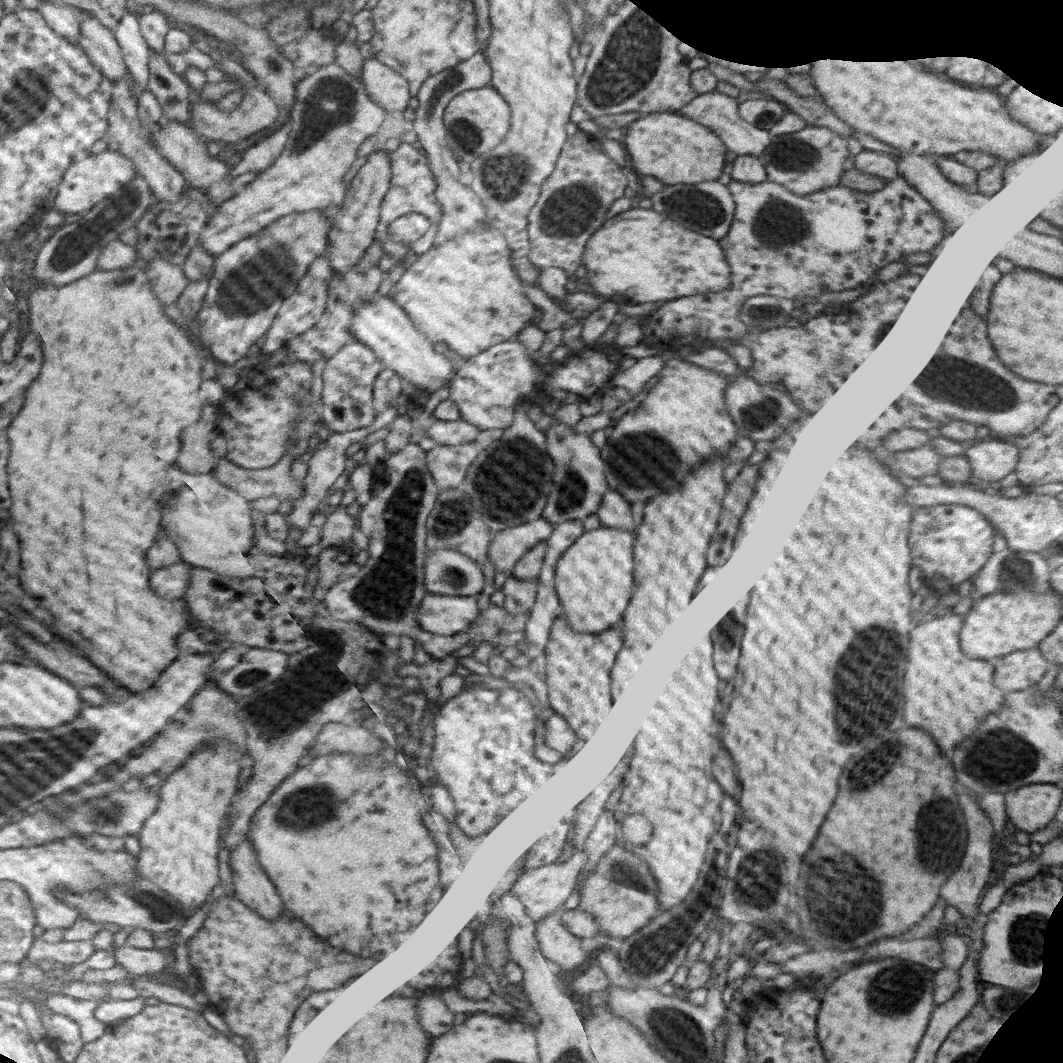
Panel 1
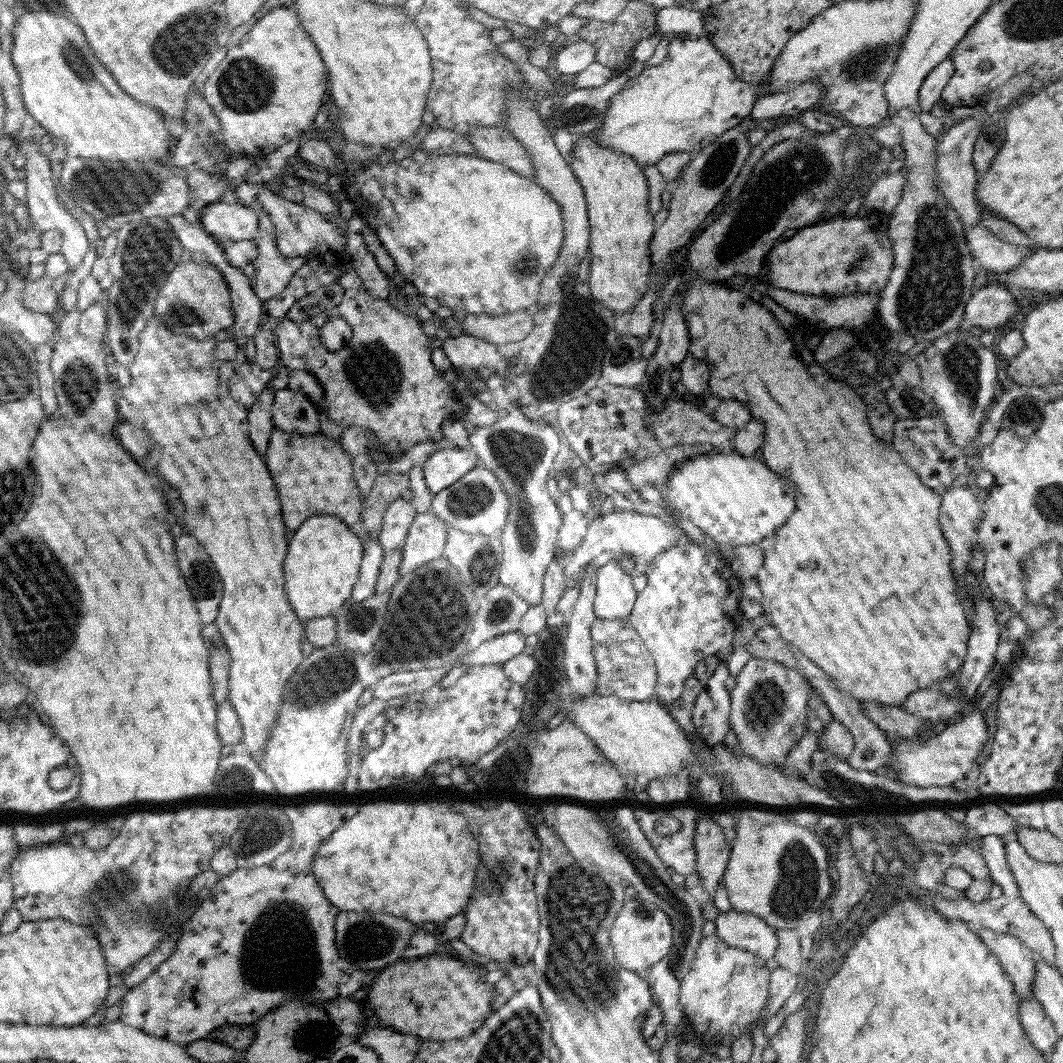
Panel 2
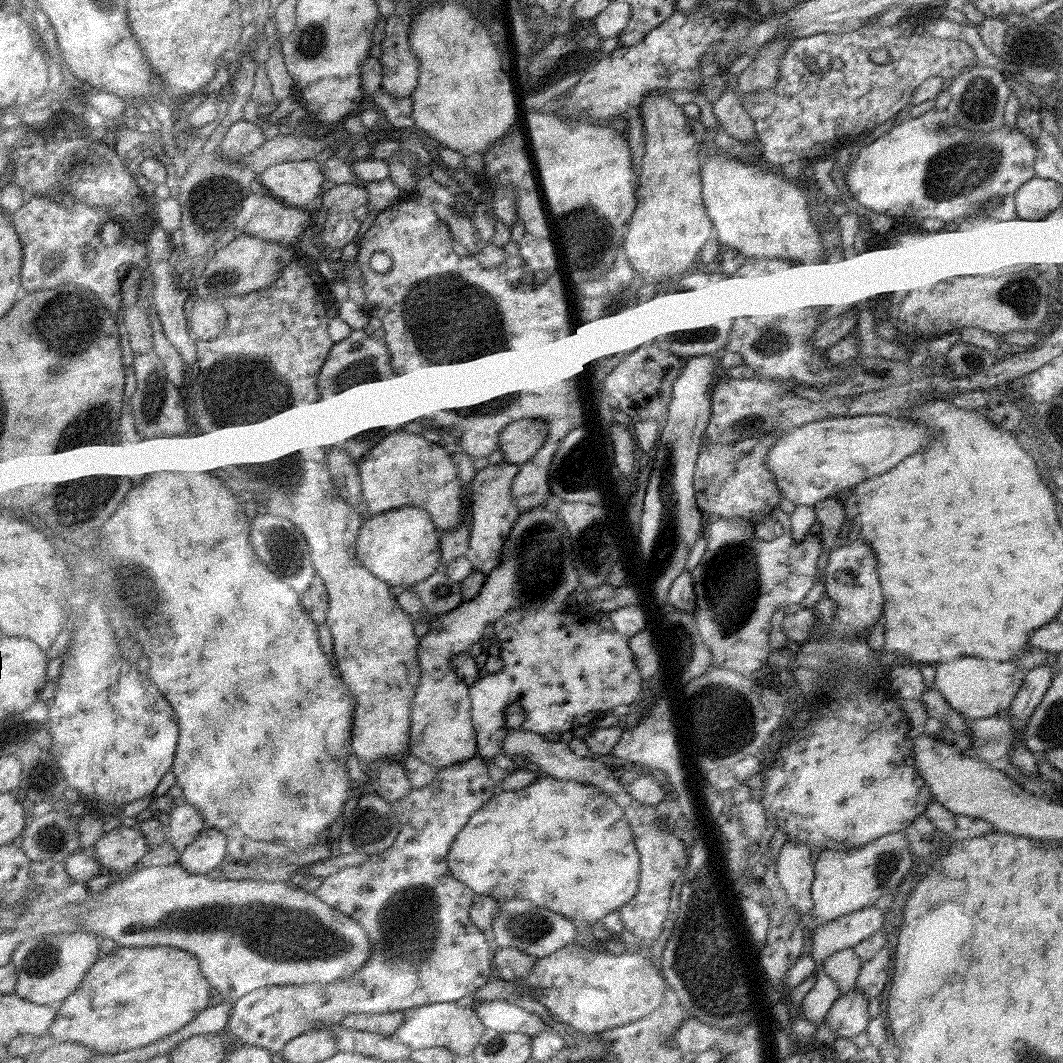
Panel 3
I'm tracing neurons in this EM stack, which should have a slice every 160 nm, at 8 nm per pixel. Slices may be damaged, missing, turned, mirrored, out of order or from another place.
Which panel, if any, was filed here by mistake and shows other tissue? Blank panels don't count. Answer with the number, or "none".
none

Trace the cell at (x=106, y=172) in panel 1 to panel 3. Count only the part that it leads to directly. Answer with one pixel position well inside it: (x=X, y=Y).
(x=979, y=688)

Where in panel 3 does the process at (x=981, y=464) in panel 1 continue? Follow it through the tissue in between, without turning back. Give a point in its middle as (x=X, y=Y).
(x=124, y=849)

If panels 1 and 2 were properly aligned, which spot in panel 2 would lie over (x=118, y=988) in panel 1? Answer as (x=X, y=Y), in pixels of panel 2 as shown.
(x=604, y=17)

